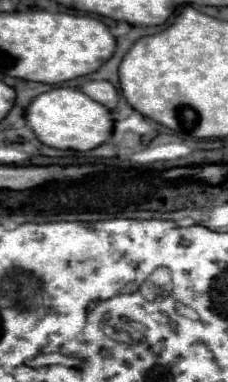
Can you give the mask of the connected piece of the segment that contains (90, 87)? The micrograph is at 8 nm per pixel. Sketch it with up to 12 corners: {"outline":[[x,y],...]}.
{"outline":[[87,81],[81,91],[107,109],[117,107],[117,89],[109,81]]}

